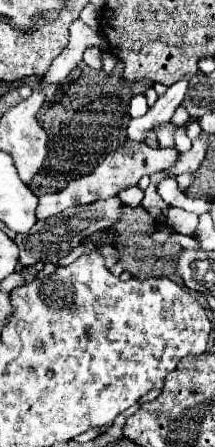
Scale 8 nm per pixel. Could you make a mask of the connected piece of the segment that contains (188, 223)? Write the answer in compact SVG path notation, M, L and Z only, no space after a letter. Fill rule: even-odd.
M171 207L169 213L167 213L167 223L169 223L177 233L192 236L196 230L198 218L196 214L185 211L185 209L175 209L175 207Z

